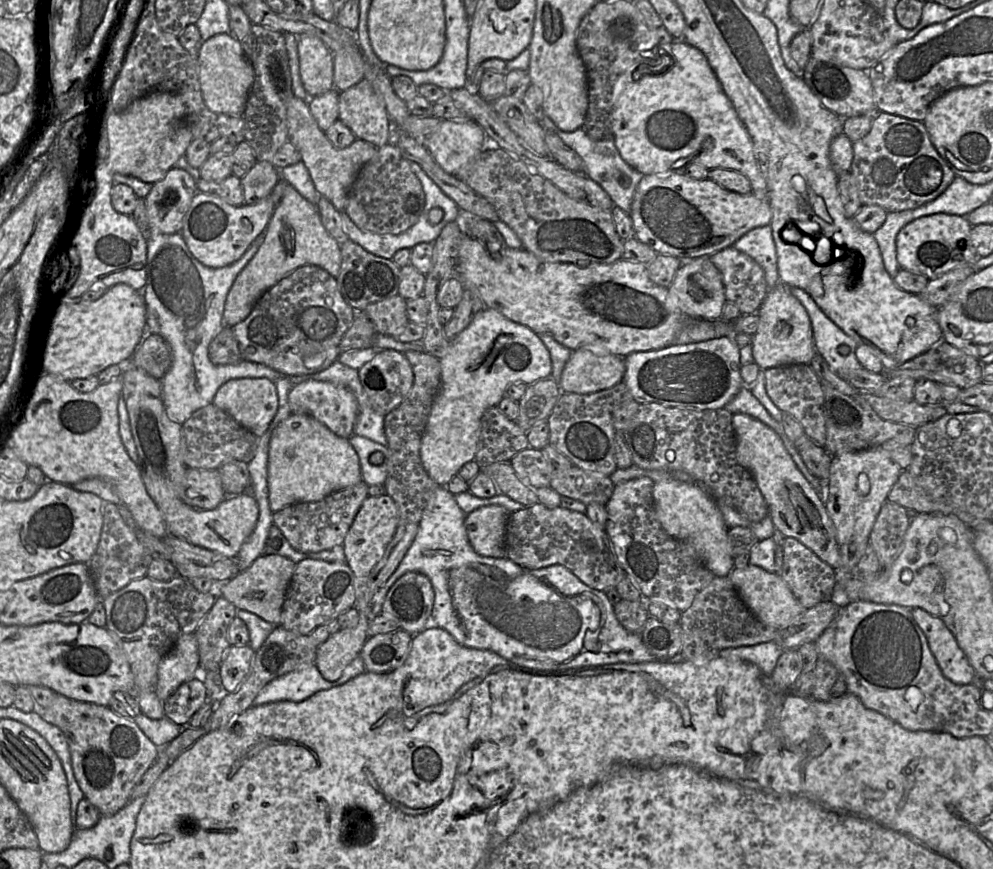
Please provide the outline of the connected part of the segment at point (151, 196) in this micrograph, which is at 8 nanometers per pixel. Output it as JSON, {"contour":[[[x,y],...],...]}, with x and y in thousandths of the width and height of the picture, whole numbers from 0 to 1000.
{"contour":[[[179,192],[171,193],[164,206],[154,211],[145,228],[150,264],[163,268],[181,267],[185,247],[197,221],[197,208],[188,197]]]}

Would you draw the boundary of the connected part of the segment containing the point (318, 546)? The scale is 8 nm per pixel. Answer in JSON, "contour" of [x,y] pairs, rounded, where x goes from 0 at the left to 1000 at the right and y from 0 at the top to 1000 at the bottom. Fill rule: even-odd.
{"contour":[[[364,554],[323,577],[294,580],[275,591],[275,603],[282,609],[292,627],[303,636],[319,636],[345,627],[363,583],[372,571],[371,563],[372,559]]]}

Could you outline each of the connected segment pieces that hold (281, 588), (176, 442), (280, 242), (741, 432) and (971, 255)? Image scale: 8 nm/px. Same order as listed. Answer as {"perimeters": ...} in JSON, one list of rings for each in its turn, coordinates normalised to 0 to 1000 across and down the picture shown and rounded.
{"perimeters":[[[[277,638],[263,639],[249,655],[241,657],[232,667],[226,671],[218,671],[221,672],[219,684],[234,694],[239,701],[253,704],[275,719],[281,719],[283,717],[283,704],[288,681],[298,651],[298,648],[285,640]]],[[[133,414],[123,422],[122,455],[130,476],[143,552],[148,567],[165,595],[169,614],[195,628],[238,642],[244,626],[253,616],[260,600],[261,583],[258,574],[253,566],[229,571],[213,587],[200,587],[186,580],[181,573],[181,559],[188,541],[185,533],[183,489],[172,482],[166,472],[161,437],[136,422]]],[[[287,211],[282,234],[266,266],[264,281],[230,336],[225,359],[226,375],[234,376],[247,368],[269,334],[297,310],[310,304],[320,306],[338,320],[343,306],[342,282],[327,265],[318,236]]],[[[748,475],[737,479],[743,533],[759,549],[782,613],[799,618],[840,655],[847,648],[842,611],[825,568],[805,542],[782,498],[765,483]]],[[[942,245],[918,253],[906,264],[902,273],[903,301],[908,310],[927,315],[936,322],[984,298],[977,276],[979,258],[973,249]]]]}

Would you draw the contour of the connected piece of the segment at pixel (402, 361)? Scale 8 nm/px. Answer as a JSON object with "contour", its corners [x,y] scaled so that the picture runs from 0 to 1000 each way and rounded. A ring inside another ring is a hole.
{"contour":[[[381,403],[378,411],[361,426],[363,441],[375,471],[388,479],[409,458],[417,430],[406,406],[398,403]]]}

